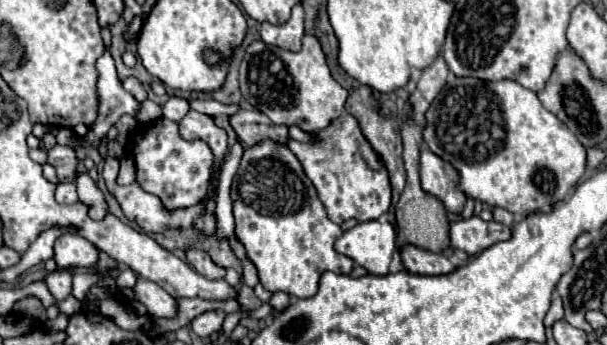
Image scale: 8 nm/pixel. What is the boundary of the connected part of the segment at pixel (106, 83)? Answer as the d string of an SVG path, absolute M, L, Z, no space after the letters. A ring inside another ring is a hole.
M105 52L97 60L97 70L99 70L97 92L99 92L99 100L101 100L99 116L83 140L85 146L95 146L95 148L121 114L133 114L133 110L135 112L139 110L139 102L129 92L123 90L121 80L117 78L111 54Z

